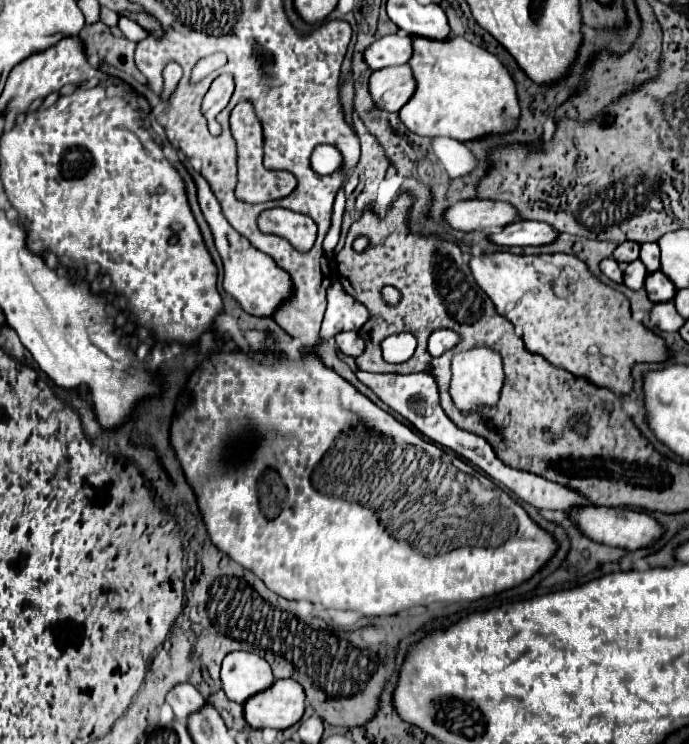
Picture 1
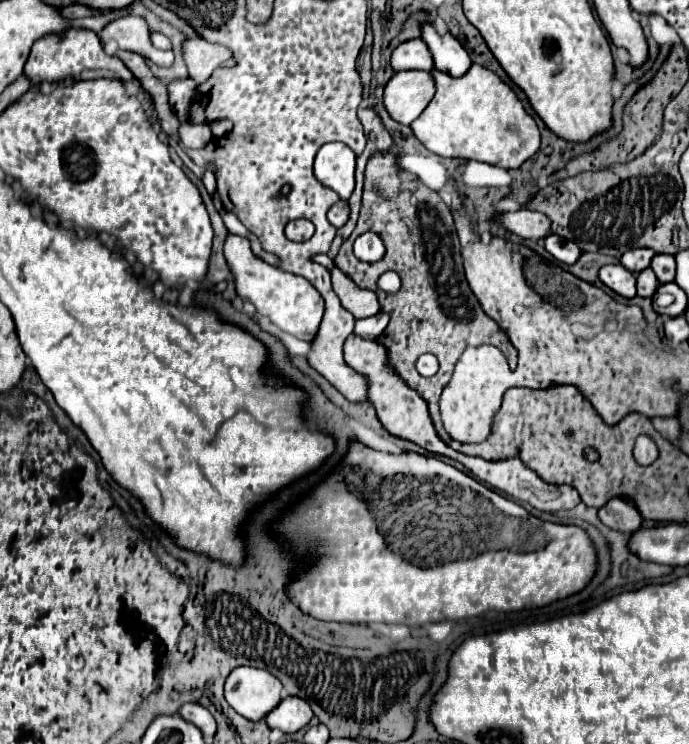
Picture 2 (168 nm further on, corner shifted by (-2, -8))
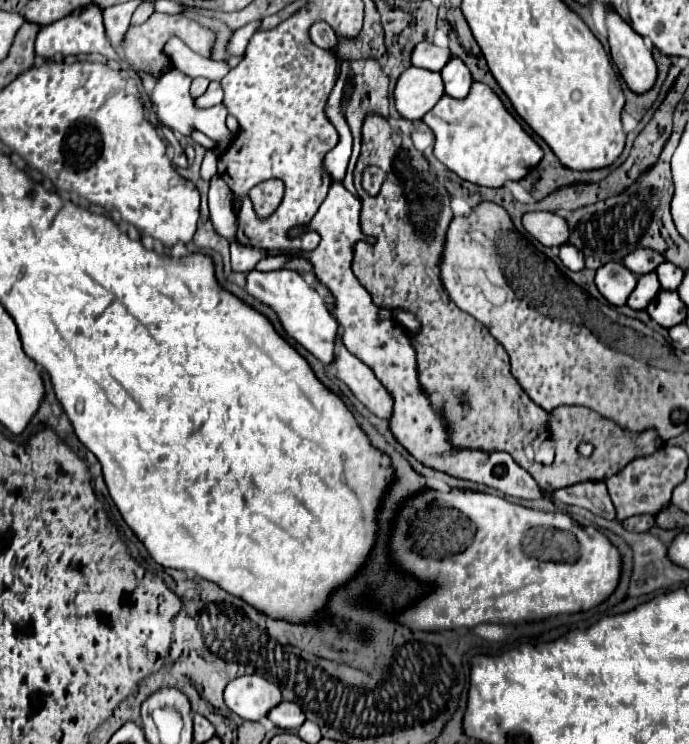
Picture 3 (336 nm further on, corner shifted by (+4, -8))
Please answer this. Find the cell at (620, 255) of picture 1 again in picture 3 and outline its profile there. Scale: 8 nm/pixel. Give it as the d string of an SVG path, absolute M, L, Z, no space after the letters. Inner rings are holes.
M636 249L624 259L626 267L636 275L650 273L664 261L666 261L666 257L662 253L658 253L658 251L654 251L654 249Z

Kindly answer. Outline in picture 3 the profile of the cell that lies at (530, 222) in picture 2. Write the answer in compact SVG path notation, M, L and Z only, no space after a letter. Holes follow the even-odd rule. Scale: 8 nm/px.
M550 211L526 213L522 223L526 231L546 247L560 247L568 243L568 237L570 237L568 223L564 217L556 213L550 213Z

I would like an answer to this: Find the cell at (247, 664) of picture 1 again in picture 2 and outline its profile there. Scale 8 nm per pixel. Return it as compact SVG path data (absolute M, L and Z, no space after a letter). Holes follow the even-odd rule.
M236 667L224 685L228 705L250 721L260 721L282 699L282 683L256 667Z

